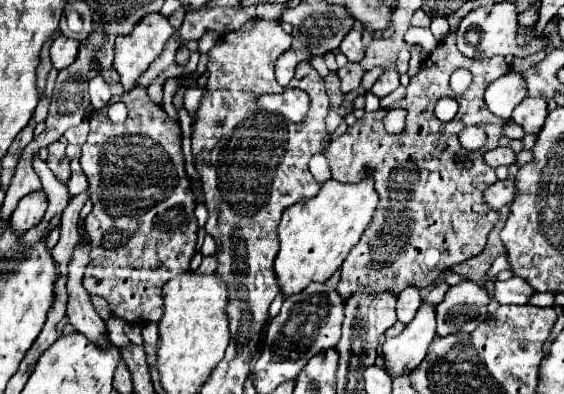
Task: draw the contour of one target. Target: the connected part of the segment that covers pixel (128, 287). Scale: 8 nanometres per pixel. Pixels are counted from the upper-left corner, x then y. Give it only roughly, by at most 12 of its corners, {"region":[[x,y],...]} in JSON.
{"region":[[141,88],[89,118],[83,286],[129,324],[199,230],[181,128]]}

